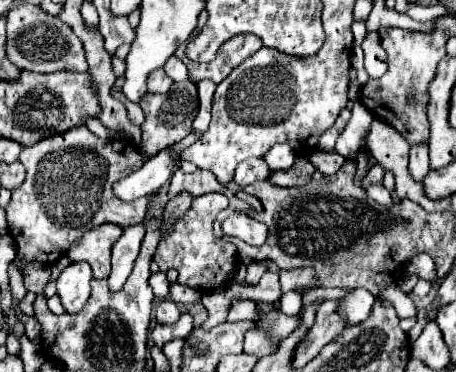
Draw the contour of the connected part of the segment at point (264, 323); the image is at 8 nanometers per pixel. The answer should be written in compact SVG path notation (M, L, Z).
M266 312L258 320L258 330L250 330L244 340L244 352L252 356L272 354L278 342L296 328L296 316L286 316L282 312Z

